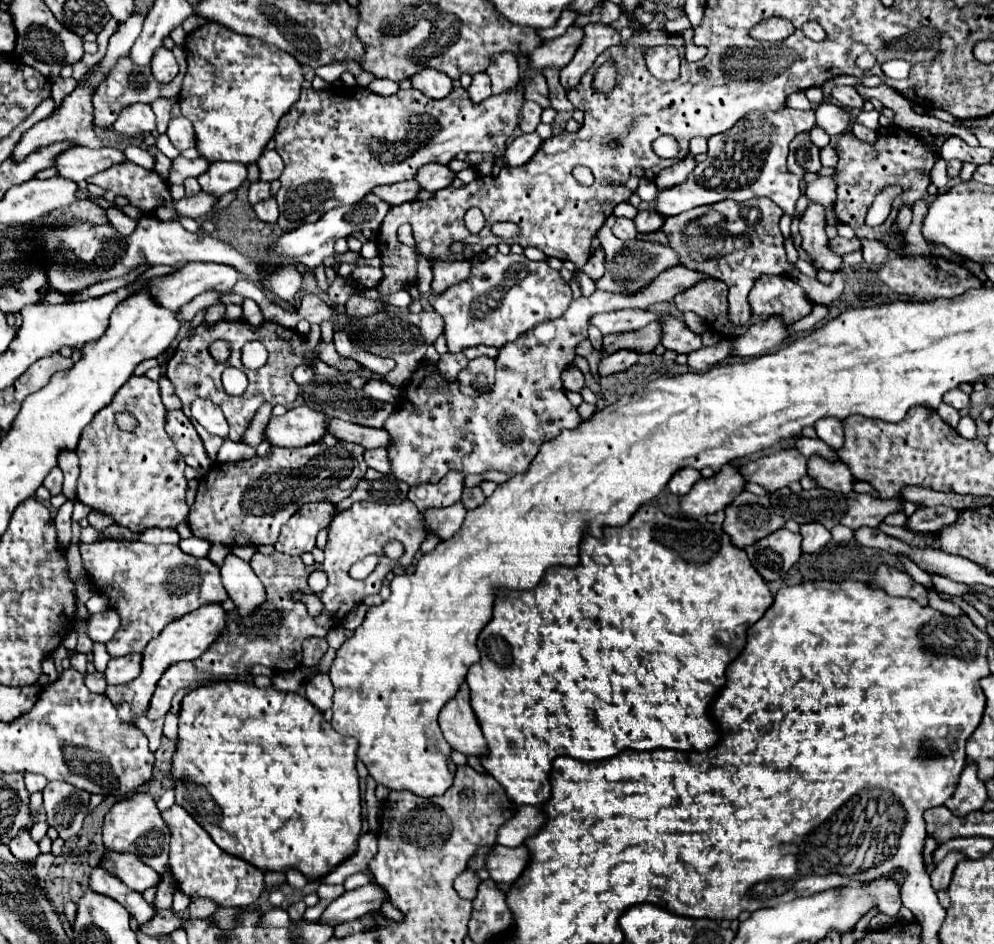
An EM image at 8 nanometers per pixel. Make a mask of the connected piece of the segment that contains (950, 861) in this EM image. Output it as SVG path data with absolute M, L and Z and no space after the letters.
M955 852L955 854L947 854L945 860L935 866L935 870L931 874L931 884L933 884L935 892L949 888L949 882L951 882L951 876L953 876L953 868L955 868L955 864L959 860L965 860L965 856Z

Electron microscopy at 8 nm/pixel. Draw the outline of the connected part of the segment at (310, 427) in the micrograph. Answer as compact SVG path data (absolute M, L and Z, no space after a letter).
M297 406L283 416L271 416L265 428L265 438L271 448L299 448L317 442L325 436L327 416L311 410L309 406Z

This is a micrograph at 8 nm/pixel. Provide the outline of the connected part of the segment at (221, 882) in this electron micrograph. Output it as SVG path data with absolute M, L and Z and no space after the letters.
M177 804L163 810L163 820L171 826L171 852L169 852L169 872L175 880L175 886L197 898L209 898L217 902L219 908L231 906L249 906L255 904L263 890L263 872L249 862L227 854L221 850L213 838Z

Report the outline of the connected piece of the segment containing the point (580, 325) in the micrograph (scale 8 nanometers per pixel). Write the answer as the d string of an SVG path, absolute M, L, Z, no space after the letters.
M675 266L659 274L635 296L595 290L587 298L581 296L579 300L573 300L563 318L551 322L555 326L555 336L547 340L547 344L537 342L535 346L527 346L509 342L499 350L497 380L483 404L479 404L477 398L461 394L459 382L447 382L437 366L427 364L425 360L419 362L411 374L411 382L401 392L407 394L407 402L401 402L401 406L397 406L399 410L395 410L383 426L391 438L395 438L395 442L387 446L391 472L409 486L425 482L437 484L449 470L459 470L463 474L499 470L509 476L525 472L543 442L557 438L565 428L577 428L581 424L577 408L565 396L561 374L577 356L577 344L587 338L589 318L597 312L649 308L655 302L673 300L675 294L701 282L701 278L709 276L699 270Z

